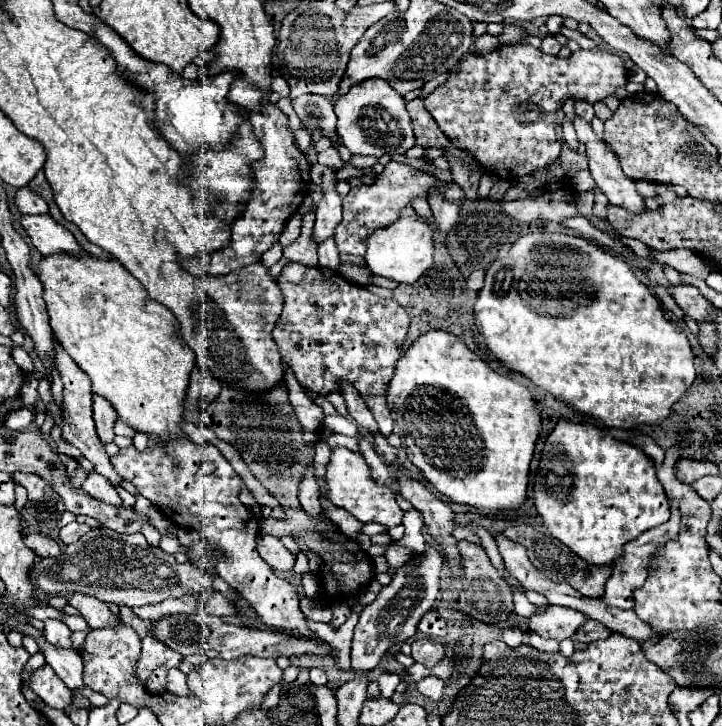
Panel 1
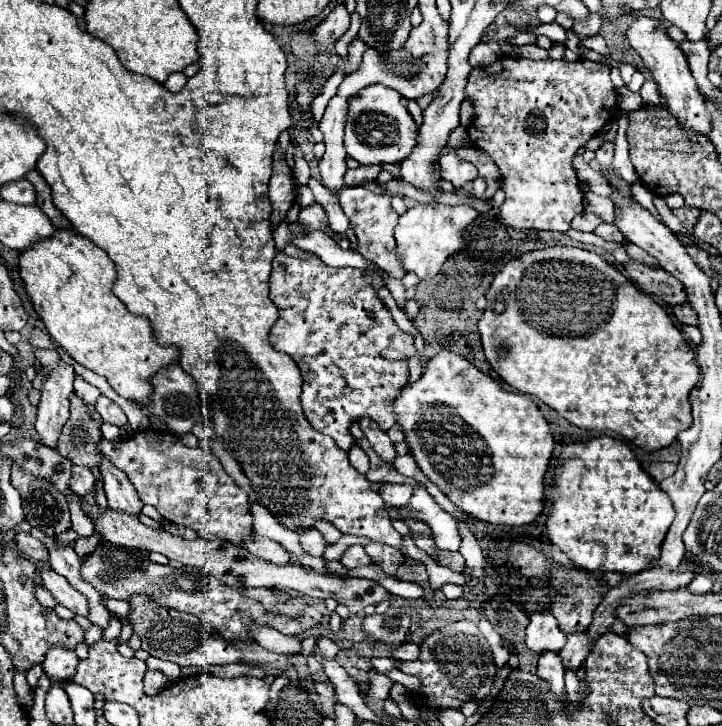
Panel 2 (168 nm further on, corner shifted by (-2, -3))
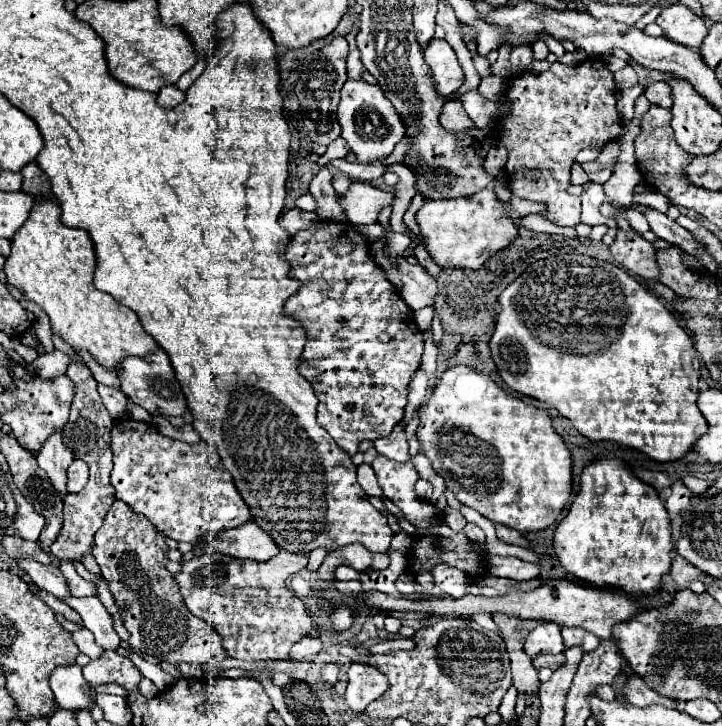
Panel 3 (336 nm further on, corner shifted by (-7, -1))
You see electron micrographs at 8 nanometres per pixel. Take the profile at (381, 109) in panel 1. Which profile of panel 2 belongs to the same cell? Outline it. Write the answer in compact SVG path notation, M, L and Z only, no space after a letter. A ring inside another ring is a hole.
M372 84L368 88L362 88L356 96L350 98L350 112L346 120L346 152L350 158L358 160L360 164L398 164L404 158L408 158L416 148L416 122L412 120L410 112L406 110L404 98L382 84Z

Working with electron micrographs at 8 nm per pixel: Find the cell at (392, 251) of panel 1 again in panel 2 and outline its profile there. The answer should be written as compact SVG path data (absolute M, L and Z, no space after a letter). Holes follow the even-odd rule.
M414 204L412 208L408 208L396 226L396 256L404 268L406 274L416 274L420 280L428 280L434 278L444 260L454 254L460 252L464 248L462 242L462 230L478 216L478 210L474 210L472 206L442 206L442 204Z

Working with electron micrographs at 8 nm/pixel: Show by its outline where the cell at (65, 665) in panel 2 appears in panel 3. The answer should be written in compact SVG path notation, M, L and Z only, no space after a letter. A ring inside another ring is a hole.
M59 666L51 674L51 690L55 694L55 702L65 710L89 710L93 704L91 688L83 678L81 666Z

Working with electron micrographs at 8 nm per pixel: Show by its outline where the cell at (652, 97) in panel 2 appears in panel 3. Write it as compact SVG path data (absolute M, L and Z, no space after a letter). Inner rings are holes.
M653 82L645 88L645 96L649 98L651 104L659 104L661 108L671 110L673 108L673 96L671 96L671 86L667 82Z

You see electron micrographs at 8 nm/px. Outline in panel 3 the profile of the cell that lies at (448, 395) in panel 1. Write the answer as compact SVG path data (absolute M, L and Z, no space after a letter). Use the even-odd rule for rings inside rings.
M455 366L455 368L449 368L447 372L443 372L443 376L439 378L439 384L437 388L433 390L433 394L427 398L427 404L421 408L421 424L417 428L417 438L421 442L421 452L433 462L433 468L439 476L443 476L447 488L457 496L457 500L473 510L477 510L479 514L483 514L485 518L489 518L491 522L495 524L503 524L503 526L509 526L513 530L519 530L519 532L537 532L537 530L543 530L543 528L549 528L561 514L561 510L569 504L569 498L571 498L571 492L573 492L573 462L571 462L571 452L567 450L563 438L559 434L555 434L553 426L551 426L551 418L547 414L547 410L541 410L541 408L535 408L535 406L529 406L525 404L523 400L507 394L503 388L499 388L487 374L483 372L477 372L473 368L467 368L467 366Z

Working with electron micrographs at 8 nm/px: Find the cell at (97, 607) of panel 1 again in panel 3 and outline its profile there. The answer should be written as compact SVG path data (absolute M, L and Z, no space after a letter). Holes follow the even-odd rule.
M21 558L17 560L17 566L43 590L51 592L53 596L57 598L67 598L69 596L69 590L67 590L67 582L61 574L59 568L53 568L53 566L43 566L35 560L27 560L27 558Z

